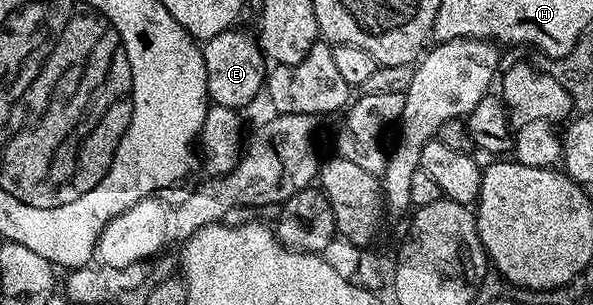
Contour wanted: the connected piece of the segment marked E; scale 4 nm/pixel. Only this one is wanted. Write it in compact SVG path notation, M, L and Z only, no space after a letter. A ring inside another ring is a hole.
M232 28L202 43L205 72L207 73L207 97L216 106L242 111L255 97L260 97L265 86L265 59L254 33L246 34L240 28Z

